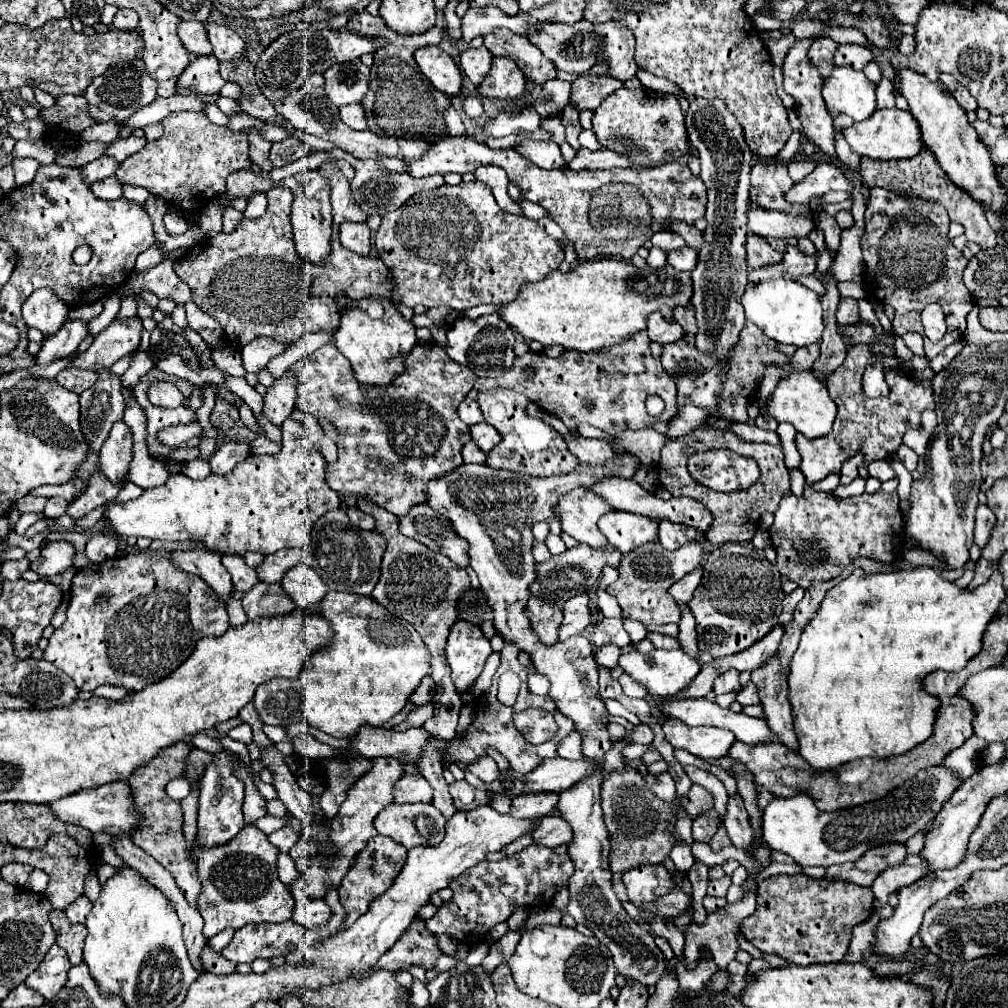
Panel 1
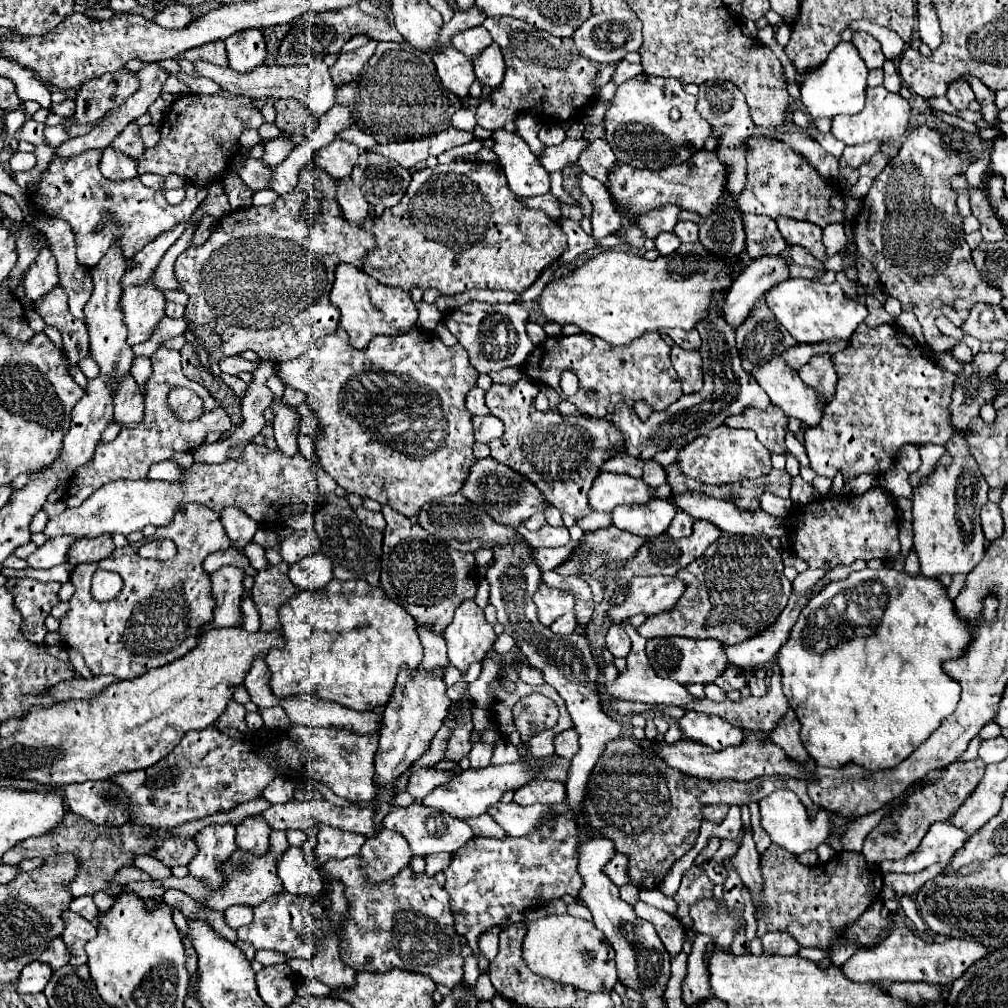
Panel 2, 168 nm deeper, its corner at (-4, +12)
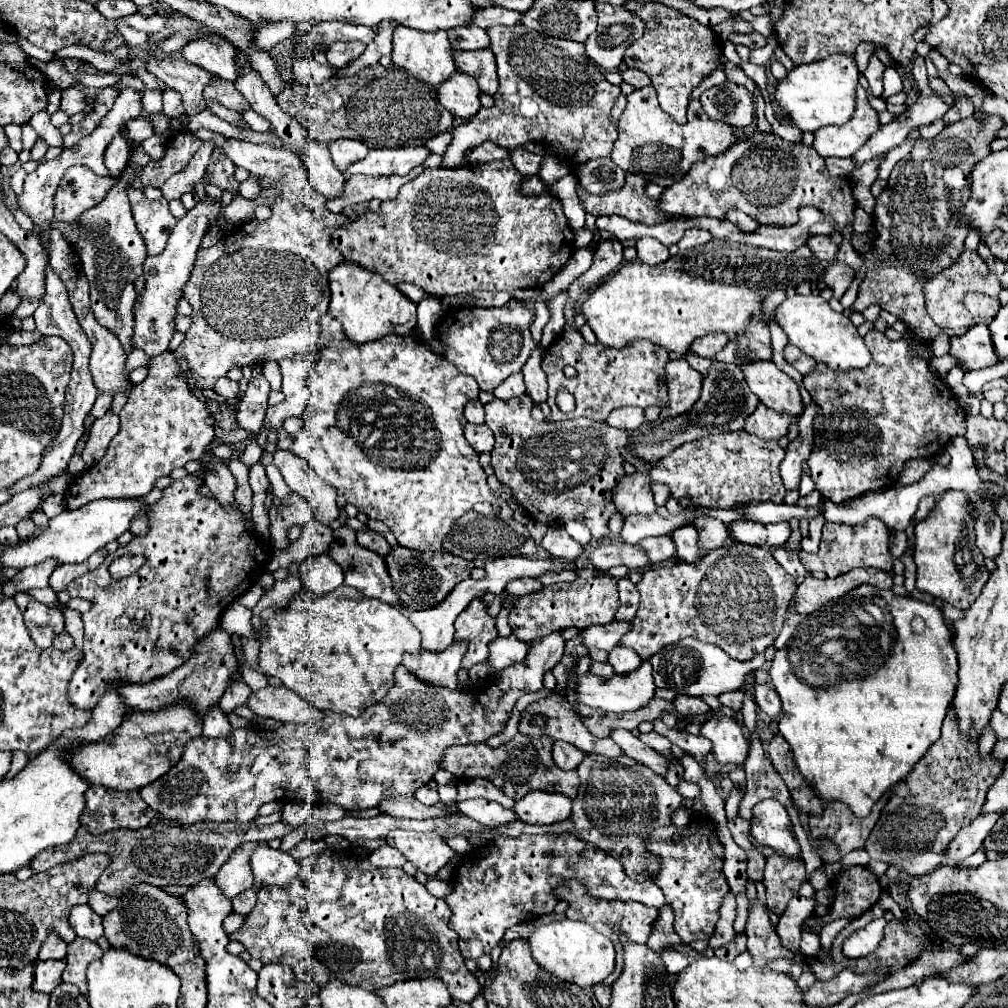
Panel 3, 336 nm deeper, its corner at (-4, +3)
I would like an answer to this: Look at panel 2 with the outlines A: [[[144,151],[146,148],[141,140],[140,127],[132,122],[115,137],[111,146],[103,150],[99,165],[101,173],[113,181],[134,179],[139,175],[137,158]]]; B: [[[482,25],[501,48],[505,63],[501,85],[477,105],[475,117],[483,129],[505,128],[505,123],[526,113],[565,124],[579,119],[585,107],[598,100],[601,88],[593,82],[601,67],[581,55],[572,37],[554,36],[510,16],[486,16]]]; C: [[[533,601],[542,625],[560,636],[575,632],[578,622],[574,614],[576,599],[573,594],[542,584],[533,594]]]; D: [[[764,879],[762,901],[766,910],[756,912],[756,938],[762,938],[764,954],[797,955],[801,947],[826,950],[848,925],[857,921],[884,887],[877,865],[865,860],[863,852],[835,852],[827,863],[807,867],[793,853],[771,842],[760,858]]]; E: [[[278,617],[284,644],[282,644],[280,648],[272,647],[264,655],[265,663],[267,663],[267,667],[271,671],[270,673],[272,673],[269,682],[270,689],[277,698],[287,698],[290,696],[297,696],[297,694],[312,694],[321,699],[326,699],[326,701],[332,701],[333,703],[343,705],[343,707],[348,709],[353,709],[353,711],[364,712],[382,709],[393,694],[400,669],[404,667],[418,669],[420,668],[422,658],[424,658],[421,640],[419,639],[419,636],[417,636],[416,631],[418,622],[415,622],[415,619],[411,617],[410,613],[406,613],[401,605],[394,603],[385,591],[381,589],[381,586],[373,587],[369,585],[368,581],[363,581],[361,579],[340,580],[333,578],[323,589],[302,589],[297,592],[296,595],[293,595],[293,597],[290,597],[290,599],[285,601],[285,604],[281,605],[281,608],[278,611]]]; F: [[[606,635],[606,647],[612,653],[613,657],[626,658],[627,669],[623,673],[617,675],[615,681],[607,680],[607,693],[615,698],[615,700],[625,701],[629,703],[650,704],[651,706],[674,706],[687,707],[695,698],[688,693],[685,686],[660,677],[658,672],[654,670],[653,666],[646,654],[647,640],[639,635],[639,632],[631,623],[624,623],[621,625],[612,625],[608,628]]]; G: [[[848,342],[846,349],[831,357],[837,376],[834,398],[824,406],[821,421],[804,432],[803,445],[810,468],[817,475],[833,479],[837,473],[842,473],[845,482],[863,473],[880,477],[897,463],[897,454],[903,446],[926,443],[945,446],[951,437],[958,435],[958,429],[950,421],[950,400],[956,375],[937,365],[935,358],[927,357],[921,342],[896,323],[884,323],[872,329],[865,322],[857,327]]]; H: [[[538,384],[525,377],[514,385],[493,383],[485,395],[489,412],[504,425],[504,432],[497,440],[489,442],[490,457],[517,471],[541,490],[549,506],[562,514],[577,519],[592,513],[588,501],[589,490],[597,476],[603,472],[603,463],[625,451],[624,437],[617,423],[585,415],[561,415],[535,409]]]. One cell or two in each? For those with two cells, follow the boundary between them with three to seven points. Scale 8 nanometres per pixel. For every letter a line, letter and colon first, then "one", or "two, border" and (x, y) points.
A: two, border (110, 146), (123, 152), (136, 159)
B: one
C: two, border (573, 611), (565, 612), (550, 626)
D: two, border (761, 937), (767, 932), (782, 930), (788, 932), (801, 946)
E: one
F: two, border (623, 626), (622, 628), (631, 641), (631, 647), (626, 657)
G: one
H: one

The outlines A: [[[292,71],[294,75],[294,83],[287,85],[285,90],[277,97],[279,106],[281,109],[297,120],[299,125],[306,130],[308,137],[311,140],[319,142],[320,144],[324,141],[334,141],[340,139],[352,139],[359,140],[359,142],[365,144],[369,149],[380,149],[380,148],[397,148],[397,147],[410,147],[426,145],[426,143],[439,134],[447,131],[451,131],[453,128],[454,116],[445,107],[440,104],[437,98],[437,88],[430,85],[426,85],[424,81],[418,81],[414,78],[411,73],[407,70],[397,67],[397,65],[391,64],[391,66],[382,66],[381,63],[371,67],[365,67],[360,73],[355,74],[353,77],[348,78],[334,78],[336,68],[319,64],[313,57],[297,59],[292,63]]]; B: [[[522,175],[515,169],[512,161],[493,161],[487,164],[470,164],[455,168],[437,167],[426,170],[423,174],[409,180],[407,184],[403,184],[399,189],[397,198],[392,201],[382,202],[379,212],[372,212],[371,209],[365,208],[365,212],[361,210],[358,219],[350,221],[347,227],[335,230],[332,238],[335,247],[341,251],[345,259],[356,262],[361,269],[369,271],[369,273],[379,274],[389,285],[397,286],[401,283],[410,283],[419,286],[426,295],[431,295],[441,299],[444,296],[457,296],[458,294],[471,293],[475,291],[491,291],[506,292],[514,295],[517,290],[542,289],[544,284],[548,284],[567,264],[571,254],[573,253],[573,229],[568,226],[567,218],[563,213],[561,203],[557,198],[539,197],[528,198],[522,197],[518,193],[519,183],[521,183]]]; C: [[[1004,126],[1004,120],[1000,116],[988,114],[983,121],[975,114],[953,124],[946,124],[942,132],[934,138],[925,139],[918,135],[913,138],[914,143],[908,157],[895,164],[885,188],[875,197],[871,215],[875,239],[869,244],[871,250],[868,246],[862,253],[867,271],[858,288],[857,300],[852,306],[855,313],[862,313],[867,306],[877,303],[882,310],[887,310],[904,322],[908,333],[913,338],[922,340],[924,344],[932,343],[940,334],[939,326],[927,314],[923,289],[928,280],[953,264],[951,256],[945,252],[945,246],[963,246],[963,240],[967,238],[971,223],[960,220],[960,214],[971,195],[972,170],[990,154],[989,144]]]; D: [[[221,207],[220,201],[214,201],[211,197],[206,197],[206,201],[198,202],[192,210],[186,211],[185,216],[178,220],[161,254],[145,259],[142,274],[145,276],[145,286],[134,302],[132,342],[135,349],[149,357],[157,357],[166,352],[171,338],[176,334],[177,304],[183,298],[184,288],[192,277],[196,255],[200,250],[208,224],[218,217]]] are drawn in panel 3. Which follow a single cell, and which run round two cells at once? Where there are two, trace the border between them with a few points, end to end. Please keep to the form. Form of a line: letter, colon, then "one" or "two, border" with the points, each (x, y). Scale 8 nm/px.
A: two, border (333, 77), (330, 77), (319, 86), (303, 86), (297, 82), (294, 83)
B: one
C: one
D: one

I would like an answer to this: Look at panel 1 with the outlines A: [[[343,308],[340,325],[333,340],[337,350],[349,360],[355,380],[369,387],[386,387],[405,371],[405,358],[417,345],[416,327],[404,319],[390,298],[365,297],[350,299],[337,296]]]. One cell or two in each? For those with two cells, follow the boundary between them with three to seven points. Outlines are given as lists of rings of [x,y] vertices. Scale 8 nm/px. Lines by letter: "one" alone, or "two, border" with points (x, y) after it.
A: one

